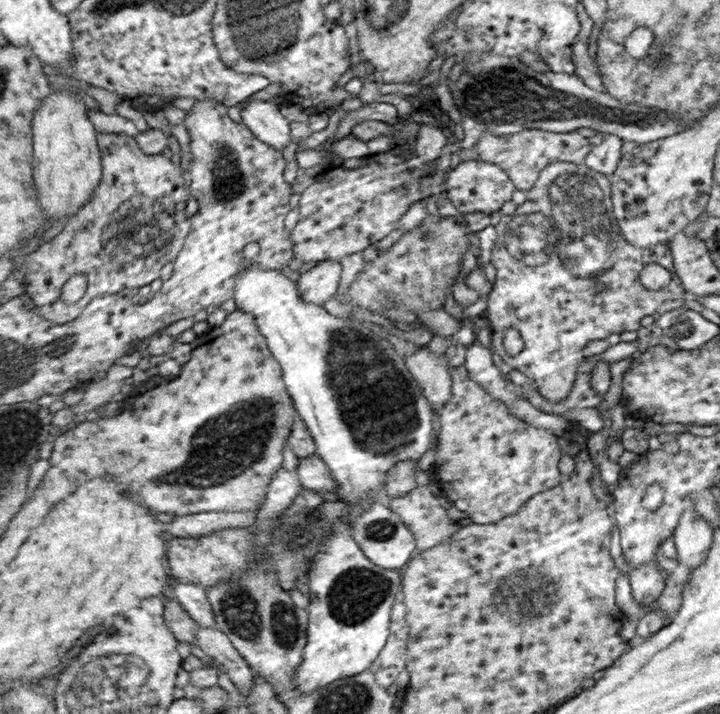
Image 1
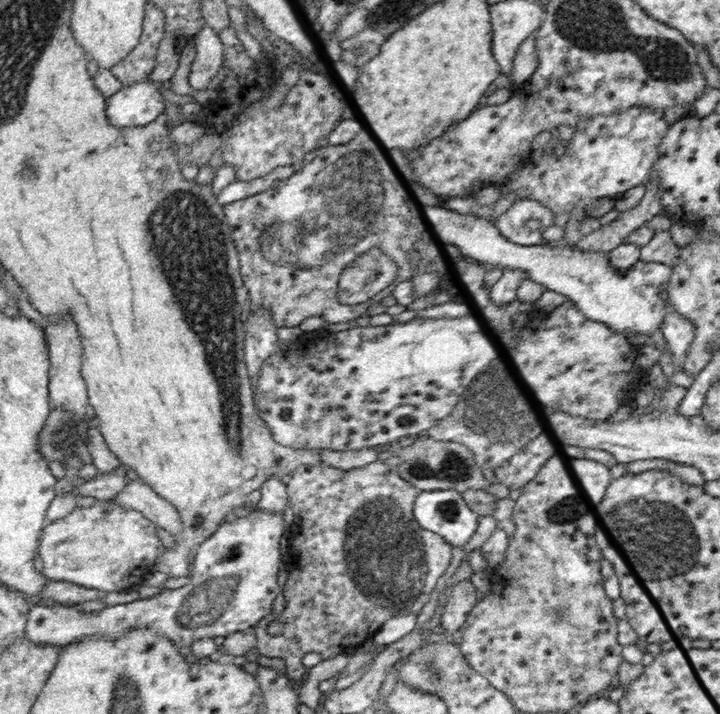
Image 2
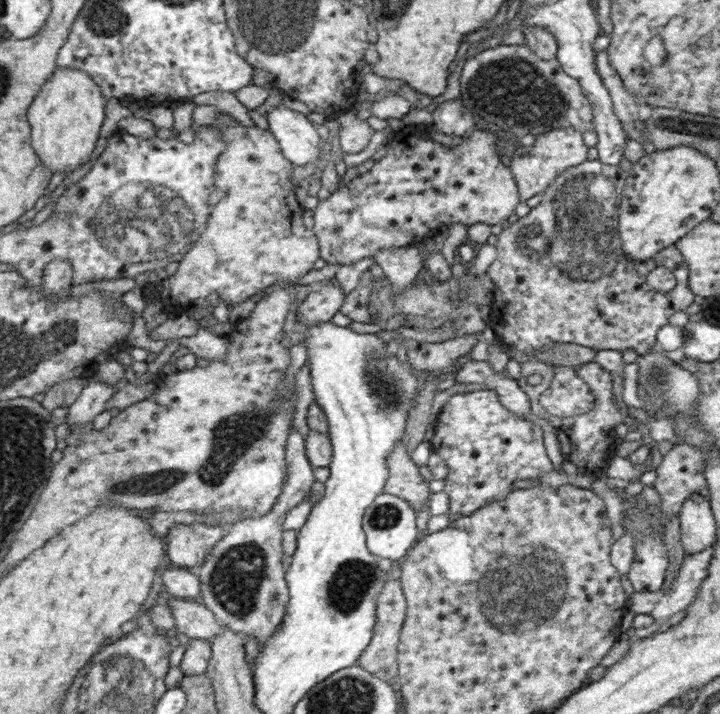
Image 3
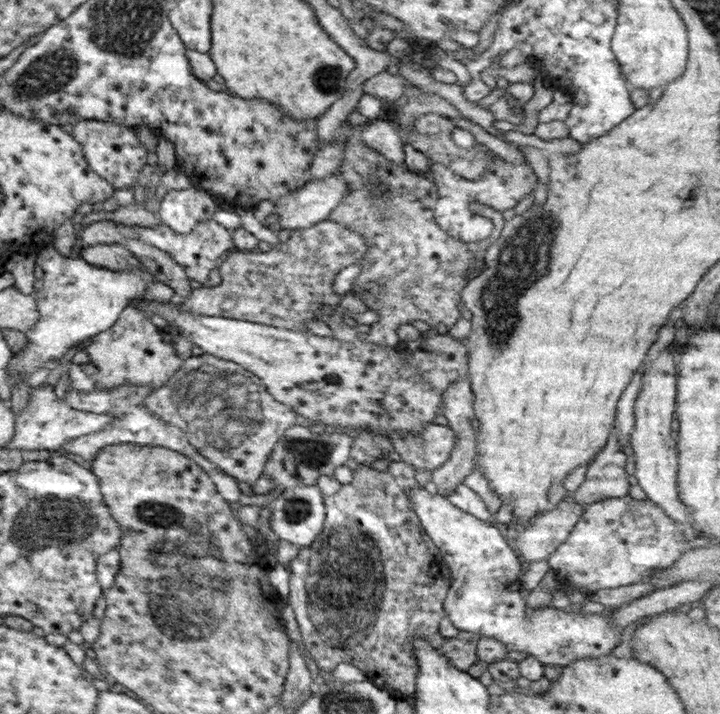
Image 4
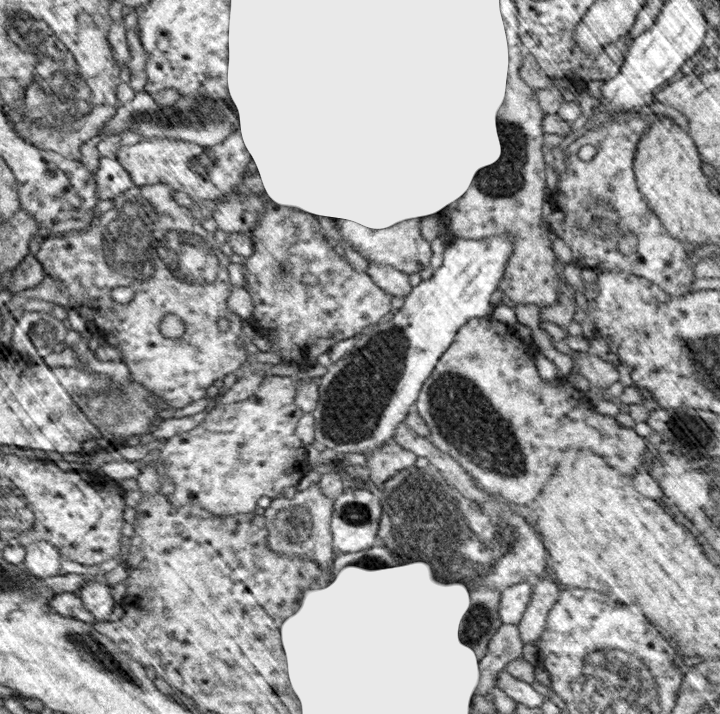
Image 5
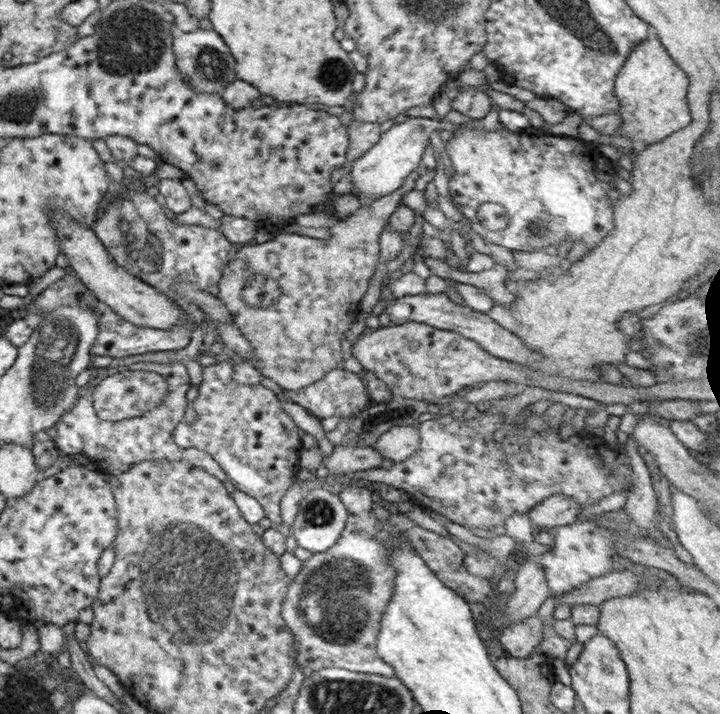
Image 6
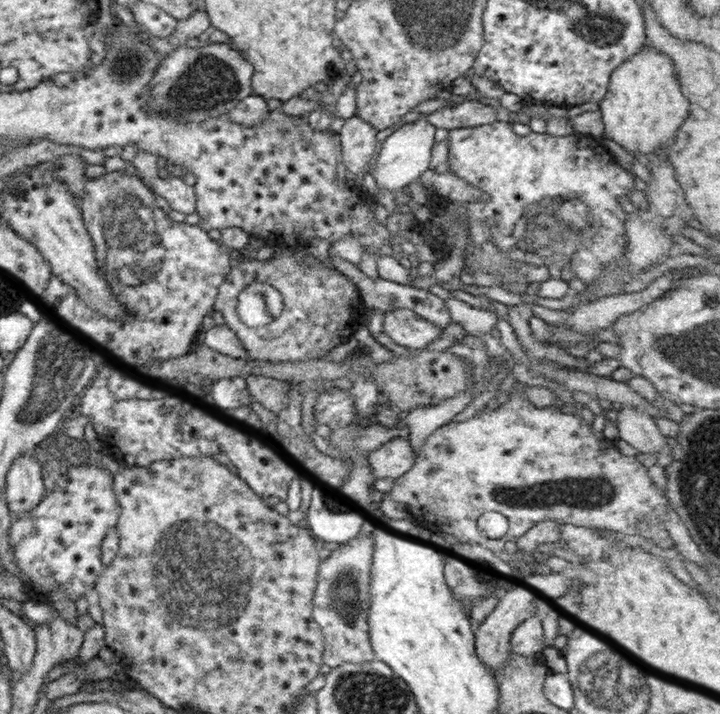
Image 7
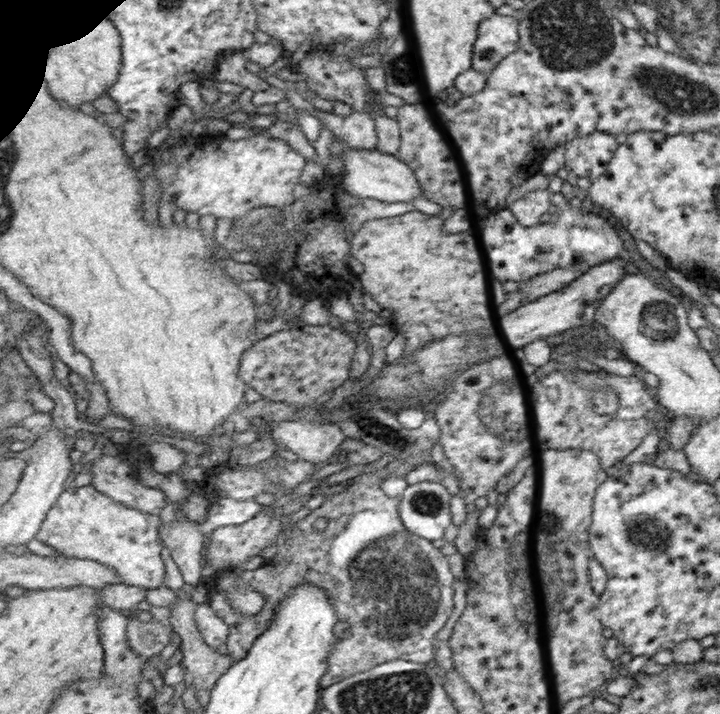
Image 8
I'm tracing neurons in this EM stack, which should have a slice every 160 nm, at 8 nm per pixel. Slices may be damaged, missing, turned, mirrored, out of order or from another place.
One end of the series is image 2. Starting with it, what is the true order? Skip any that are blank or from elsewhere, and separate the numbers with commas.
2, 4, 8, 6, 7, 3, 1, 5

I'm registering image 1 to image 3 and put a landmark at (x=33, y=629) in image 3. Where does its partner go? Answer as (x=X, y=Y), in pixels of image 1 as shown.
(x=31, y=626)

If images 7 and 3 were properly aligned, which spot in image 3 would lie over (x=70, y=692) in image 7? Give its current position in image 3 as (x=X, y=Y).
(x=653, y=699)

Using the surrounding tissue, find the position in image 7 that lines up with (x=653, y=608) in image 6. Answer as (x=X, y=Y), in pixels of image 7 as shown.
(x=643, y=616)

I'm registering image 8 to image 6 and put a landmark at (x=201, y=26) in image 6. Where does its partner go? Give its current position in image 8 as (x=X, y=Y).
(x=496, y=24)

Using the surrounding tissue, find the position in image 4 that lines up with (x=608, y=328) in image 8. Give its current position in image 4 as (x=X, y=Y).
(x=105, y=322)

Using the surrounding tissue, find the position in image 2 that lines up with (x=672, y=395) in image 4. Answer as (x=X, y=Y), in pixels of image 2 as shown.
(x=44, y=395)

